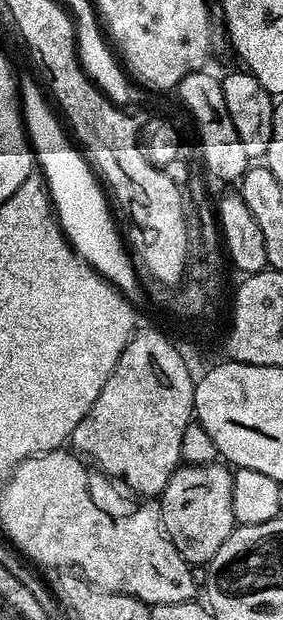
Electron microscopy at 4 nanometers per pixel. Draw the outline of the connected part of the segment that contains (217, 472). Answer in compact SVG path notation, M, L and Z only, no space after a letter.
M220 461L201 467L181 465L158 496L158 514L164 534L190 565L209 563L214 553L222 549L222 541L226 541L237 526L232 512L232 477L233 472Z

